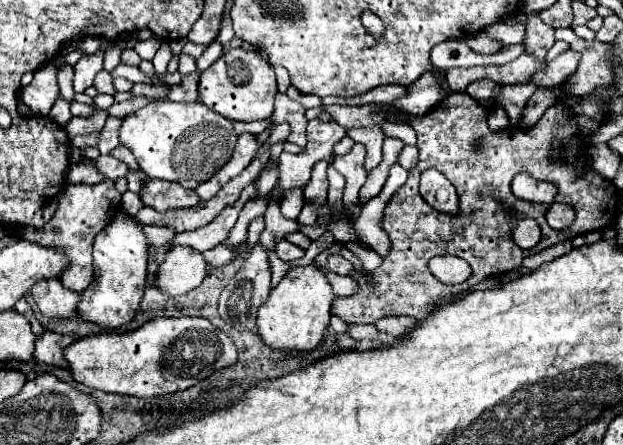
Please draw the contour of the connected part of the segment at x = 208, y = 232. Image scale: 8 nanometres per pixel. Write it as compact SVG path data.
M240 202L234 208L226 208L226 212L220 212L210 224L198 228L198 230L188 230L188 232L176 234L174 244L188 244L200 252L206 252L206 250L212 250L212 248L224 244L228 238L228 232L234 228L234 224L238 220L238 212L240 212L238 208L242 208Z

